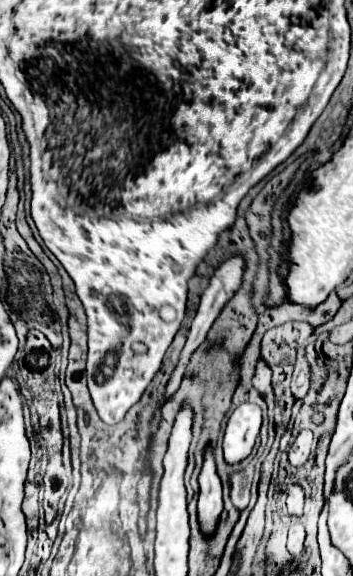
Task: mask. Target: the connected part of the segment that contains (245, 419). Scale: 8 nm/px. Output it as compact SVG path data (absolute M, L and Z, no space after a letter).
M241 404L233 410L223 438L227 464L239 464L251 454L261 430L261 420L261 408L257 404Z

